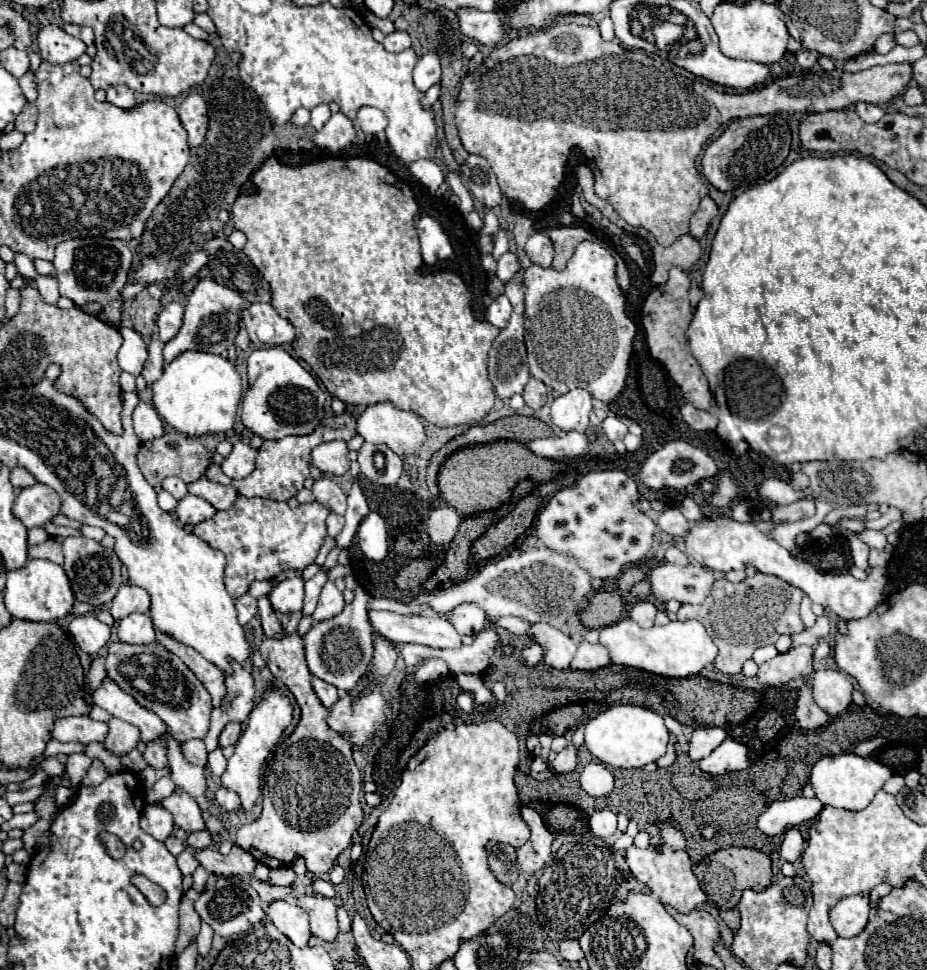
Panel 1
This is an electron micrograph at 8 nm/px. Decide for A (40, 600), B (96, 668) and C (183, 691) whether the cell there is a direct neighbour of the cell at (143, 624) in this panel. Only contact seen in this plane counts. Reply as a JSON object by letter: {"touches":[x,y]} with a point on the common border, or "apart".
{"A":"apart","B":"apart","C":{"touches":[136,644]}}

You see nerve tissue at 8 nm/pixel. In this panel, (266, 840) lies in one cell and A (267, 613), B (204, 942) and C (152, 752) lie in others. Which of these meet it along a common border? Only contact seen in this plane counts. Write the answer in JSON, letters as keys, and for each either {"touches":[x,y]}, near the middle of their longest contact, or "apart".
{"A":{"touches":[275,636]},"B":"apart","C":"apart"}

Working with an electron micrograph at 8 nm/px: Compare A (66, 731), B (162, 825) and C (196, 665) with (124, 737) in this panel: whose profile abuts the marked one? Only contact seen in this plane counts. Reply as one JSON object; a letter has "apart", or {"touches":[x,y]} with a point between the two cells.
{"A":{"touches":[107,731]},"B":"apart","C":"apart"}

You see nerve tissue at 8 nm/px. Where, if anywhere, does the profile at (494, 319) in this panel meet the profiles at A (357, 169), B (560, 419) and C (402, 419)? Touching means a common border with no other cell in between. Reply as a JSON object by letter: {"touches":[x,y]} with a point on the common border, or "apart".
{"A":{"touches":[492,324]},"B":"apart","C":"apart"}

